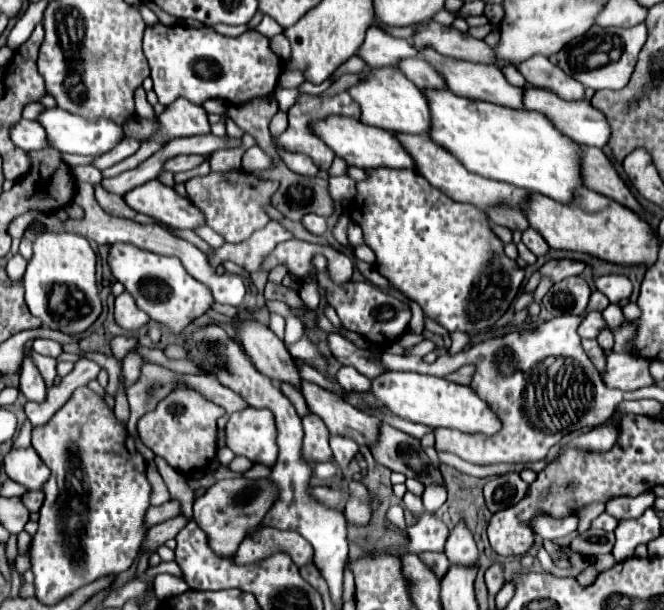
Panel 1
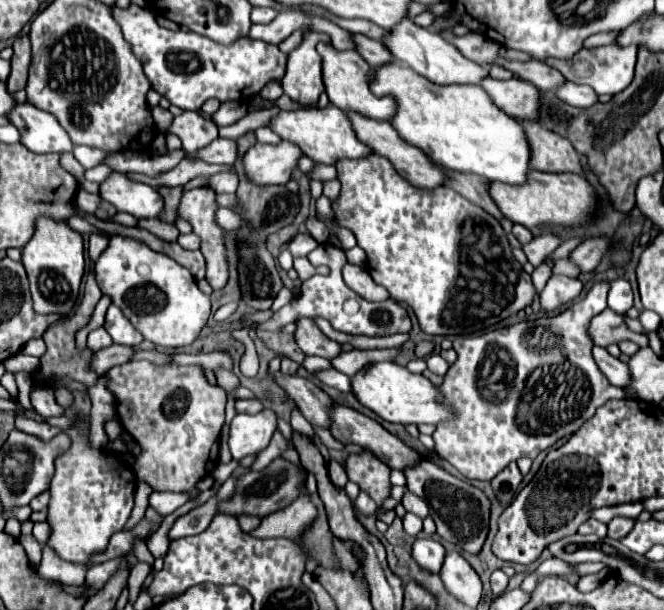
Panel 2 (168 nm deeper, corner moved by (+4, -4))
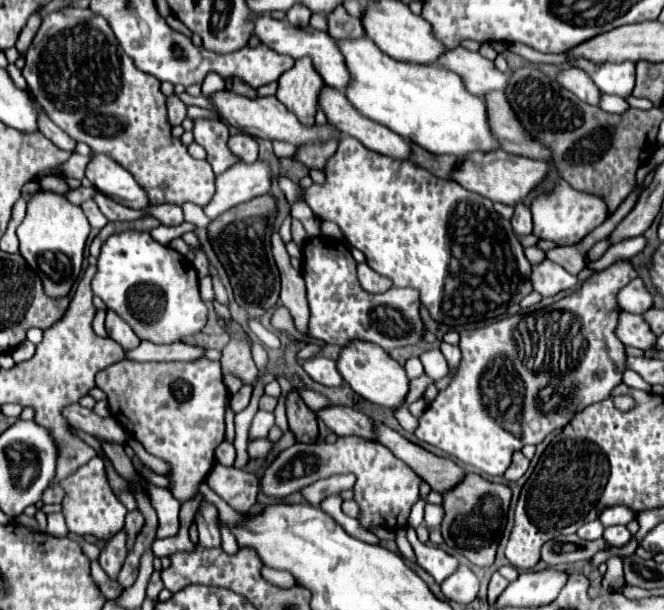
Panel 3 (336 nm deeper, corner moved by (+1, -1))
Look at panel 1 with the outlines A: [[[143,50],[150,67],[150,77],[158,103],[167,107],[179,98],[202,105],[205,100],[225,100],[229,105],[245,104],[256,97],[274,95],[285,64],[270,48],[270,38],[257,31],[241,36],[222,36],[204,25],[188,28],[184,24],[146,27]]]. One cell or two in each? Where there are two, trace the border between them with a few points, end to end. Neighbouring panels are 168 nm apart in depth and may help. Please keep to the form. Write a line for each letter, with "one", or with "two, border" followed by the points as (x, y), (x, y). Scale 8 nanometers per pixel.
A: one

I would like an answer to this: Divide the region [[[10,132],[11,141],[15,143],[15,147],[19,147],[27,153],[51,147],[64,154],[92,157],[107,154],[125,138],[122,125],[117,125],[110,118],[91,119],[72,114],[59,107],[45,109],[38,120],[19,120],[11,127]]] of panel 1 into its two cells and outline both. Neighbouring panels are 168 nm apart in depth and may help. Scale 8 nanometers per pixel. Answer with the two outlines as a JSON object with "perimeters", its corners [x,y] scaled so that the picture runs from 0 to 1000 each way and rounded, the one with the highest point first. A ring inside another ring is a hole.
{"perimeters":[[[[89,175],[68,179],[68,184],[59,190],[57,200],[62,202],[66,215],[71,216],[75,241],[84,243],[84,248],[96,252],[139,257],[155,256],[188,226],[184,205],[176,205],[166,193],[148,192],[148,195],[137,195],[108,187],[108,184],[101,184],[101,180],[93,180]]],[[[33,195],[17,208],[17,231],[23,241],[38,249],[57,248],[75,241],[71,216],[57,197]]]]}

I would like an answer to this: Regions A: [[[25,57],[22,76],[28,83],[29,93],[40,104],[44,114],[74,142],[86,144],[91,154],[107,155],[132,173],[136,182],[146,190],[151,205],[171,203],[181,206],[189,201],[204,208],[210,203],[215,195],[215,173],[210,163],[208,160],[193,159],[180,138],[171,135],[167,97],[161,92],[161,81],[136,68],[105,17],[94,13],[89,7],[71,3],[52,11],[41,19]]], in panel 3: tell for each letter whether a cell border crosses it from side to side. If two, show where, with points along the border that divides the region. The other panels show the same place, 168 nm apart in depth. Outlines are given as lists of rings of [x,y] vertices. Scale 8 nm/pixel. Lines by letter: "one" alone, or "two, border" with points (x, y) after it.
A: one

